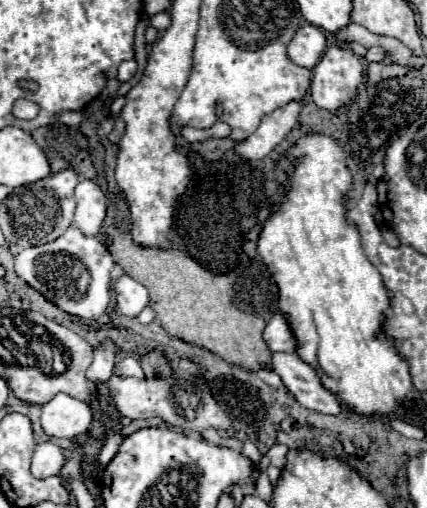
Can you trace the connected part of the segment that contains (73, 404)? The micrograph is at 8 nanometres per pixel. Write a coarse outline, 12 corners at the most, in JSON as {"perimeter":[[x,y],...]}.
{"perimeter":[[66,393],[42,405],[50,437],[86,433],[90,405]]}

